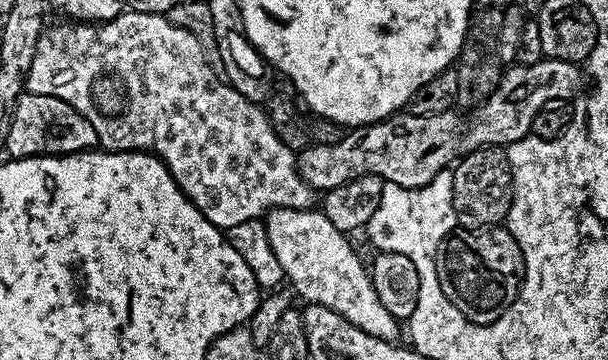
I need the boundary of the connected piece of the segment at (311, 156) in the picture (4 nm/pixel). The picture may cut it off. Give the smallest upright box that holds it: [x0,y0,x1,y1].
[297,57,584,192]

